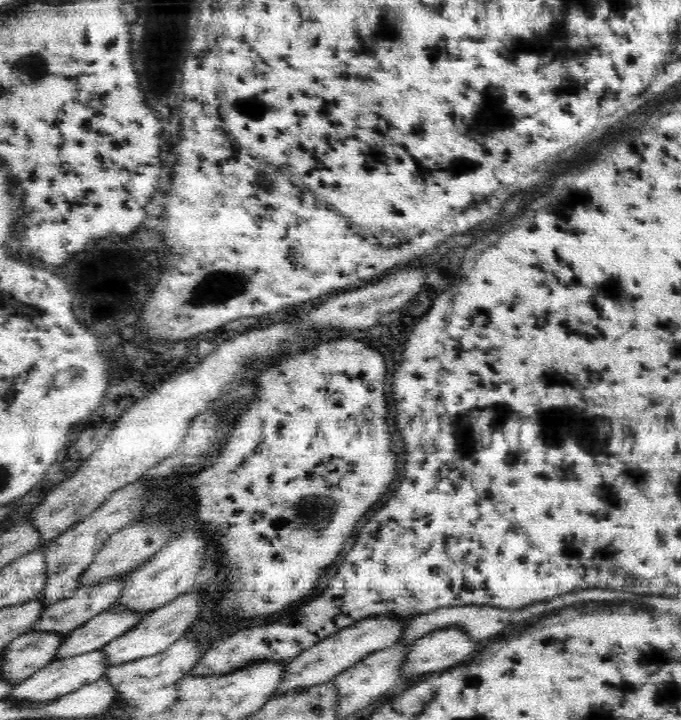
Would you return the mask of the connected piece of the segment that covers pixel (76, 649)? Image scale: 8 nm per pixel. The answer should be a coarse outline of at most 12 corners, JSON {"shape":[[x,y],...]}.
{"shape":[[109,608],[62,640],[54,659],[98,650],[132,630],[142,611]]}

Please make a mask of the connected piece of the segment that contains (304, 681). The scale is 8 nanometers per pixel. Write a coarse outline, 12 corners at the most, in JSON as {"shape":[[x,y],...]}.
{"shape":[[378,615],[323,638],[287,664],[274,693],[332,681],[399,644],[411,618]]}

